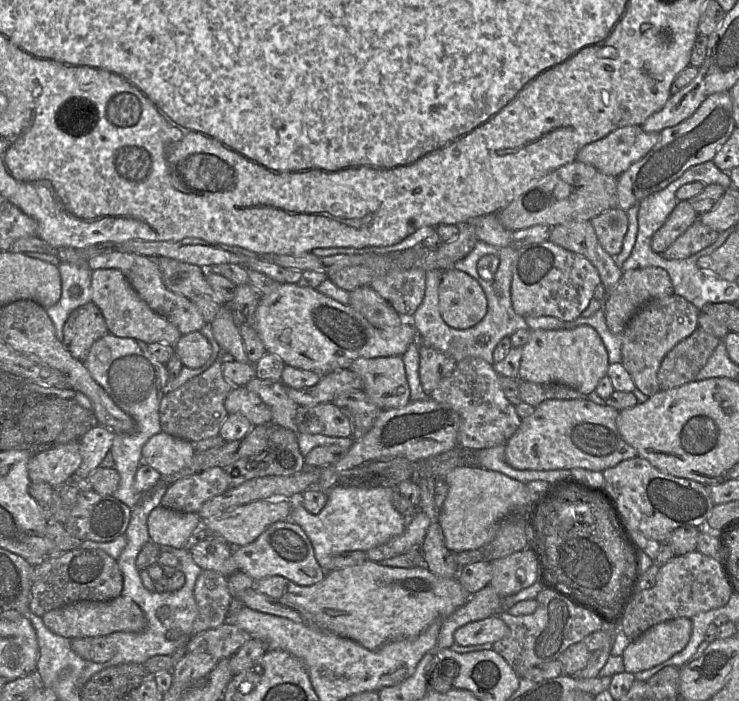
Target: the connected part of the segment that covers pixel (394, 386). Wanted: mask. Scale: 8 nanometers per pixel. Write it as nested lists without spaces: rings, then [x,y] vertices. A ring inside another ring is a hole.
[[[402,356],[358,358],[349,368],[360,376],[363,390],[379,409],[401,408],[411,401],[411,390]]]

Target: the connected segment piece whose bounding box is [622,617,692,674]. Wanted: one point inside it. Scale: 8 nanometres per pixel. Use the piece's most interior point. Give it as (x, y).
(660, 642)

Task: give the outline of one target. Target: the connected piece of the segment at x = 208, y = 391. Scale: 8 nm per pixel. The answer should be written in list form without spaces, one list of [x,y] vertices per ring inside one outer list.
[[[216,361],[179,388],[165,393],[159,409],[162,431],[192,443],[218,435],[223,422],[229,415],[224,403],[233,387],[223,375],[222,362]]]

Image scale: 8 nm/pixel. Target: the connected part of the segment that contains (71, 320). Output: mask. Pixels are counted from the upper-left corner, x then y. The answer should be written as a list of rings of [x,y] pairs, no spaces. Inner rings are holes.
[[[89,302],[68,315],[63,326],[62,344],[74,358],[84,361],[92,344],[107,333],[101,310],[95,303]]]

